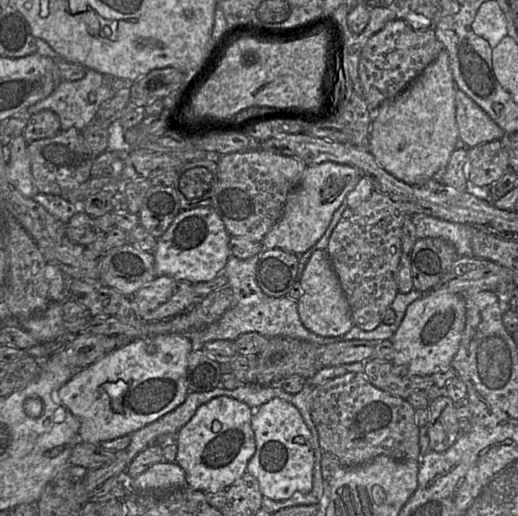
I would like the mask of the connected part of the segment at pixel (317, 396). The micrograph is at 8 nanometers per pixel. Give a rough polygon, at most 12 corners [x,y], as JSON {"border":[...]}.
{"border":[[350,372],[315,388],[324,453],[420,462],[417,411]]}

